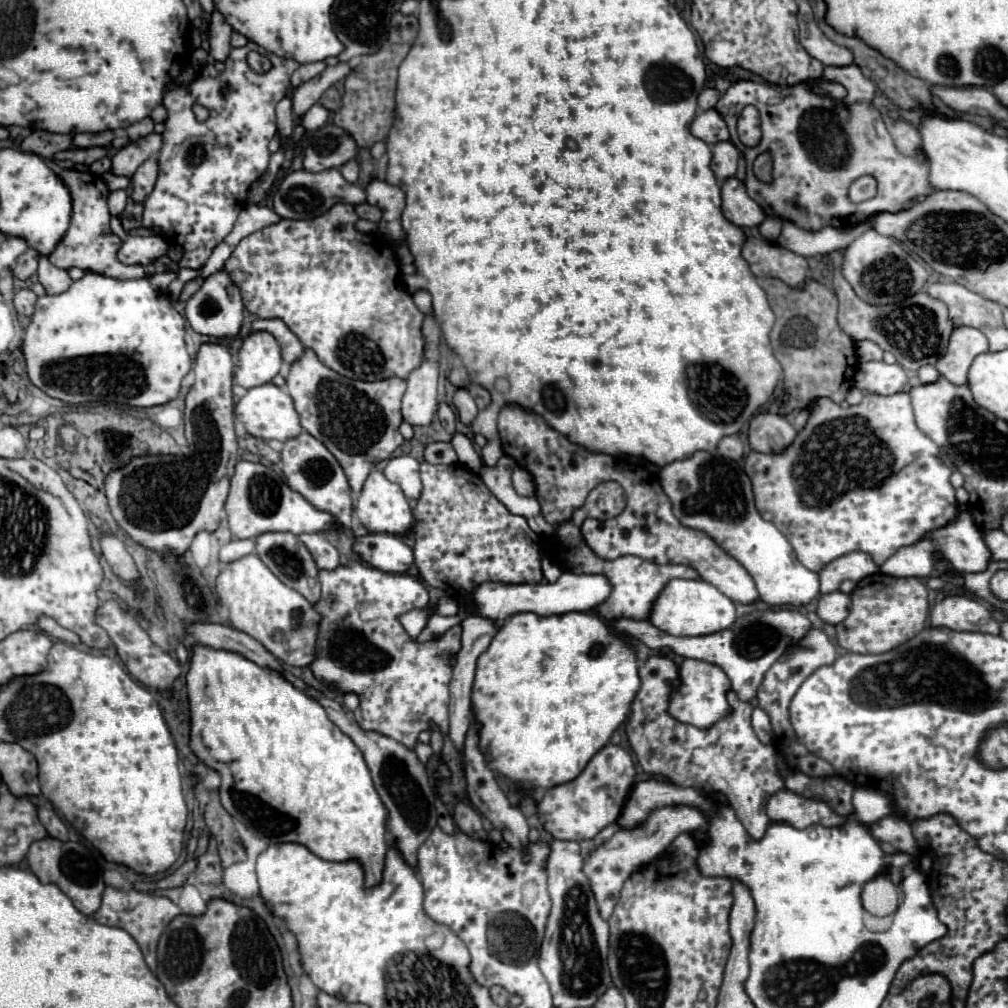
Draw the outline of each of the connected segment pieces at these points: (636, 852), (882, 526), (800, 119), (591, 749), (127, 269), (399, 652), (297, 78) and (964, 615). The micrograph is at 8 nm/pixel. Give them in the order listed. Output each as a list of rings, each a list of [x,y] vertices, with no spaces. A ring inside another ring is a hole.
[[[666,806],[666,808],[658,808],[654,810],[648,820],[644,824],[640,824],[634,830],[618,830],[604,846],[596,848],[590,858],[586,860],[584,868],[586,868],[586,876],[590,878],[592,884],[592,892],[596,896],[598,908],[600,908],[600,916],[604,920],[608,920],[612,916],[612,910],[618,902],[622,884],[628,880],[630,872],[634,872],[640,864],[650,862],[652,858],[656,858],[658,854],[662,854],[676,836],[684,834],[684,832],[694,832],[698,828],[706,828],[708,820],[704,818],[704,812],[696,806]]]
[[[896,392],[890,396],[880,396],[880,394],[868,394],[864,396],[864,400],[856,406],[850,408],[840,408],[836,402],[832,402],[830,398],[814,398],[808,404],[810,416],[806,426],[798,432],[796,440],[792,442],[790,448],[786,448],[782,454],[762,454],[762,452],[750,452],[744,460],[744,472],[750,476],[752,486],[754,486],[754,496],[756,496],[756,508],[760,510],[762,518],[776,524],[776,528],[788,538],[788,542],[792,544],[798,560],[818,572],[822,570],[826,564],[830,564],[832,560],[848,554],[848,552],[868,552],[874,556],[874,562],[880,566],[884,564],[898,548],[902,546],[910,546],[914,542],[918,542],[920,538],[924,538],[926,534],[930,534],[930,528],[936,530],[948,522],[952,522],[958,516],[958,506],[956,506],[956,498],[954,498],[954,488],[950,484],[950,474],[952,470],[940,460],[940,448],[918,430],[916,422],[914,422],[914,414],[912,414],[912,404],[910,404],[910,394],[908,392]]]
[[[850,64],[846,68],[828,66],[822,72],[822,80],[826,80],[826,82],[838,82],[848,92],[842,100],[832,100],[830,102],[834,108],[826,108],[826,96],[816,94],[814,88],[812,88],[812,82],[800,82],[796,86],[790,86],[788,88],[788,94],[778,104],[768,104],[768,102],[754,100],[754,82],[752,80],[740,80],[734,86],[730,86],[726,90],[726,94],[716,104],[718,112],[722,112],[728,128],[730,128],[730,140],[732,140],[732,144],[746,156],[748,172],[746,172],[746,182],[744,184],[746,184],[748,196],[762,206],[762,210],[766,212],[766,216],[780,218],[780,220],[790,220],[792,224],[796,224],[798,228],[804,228],[804,230],[820,230],[822,216],[826,216],[826,220],[828,218],[848,218],[848,216],[858,216],[858,220],[866,220],[872,214],[882,214],[882,212],[896,214],[896,212],[908,210],[914,204],[926,200],[930,194],[934,194],[936,188],[932,188],[930,182],[928,182],[928,158],[920,160],[916,156],[904,156],[894,146],[894,142],[892,142],[892,138],[890,138],[890,134],[888,134],[882,118],[880,118],[880,112],[872,106],[872,98],[874,98],[876,88],[874,88],[874,84],[870,84],[870,80],[866,80],[866,76],[862,76],[860,68],[856,64]],[[748,104],[756,106],[766,116],[766,118],[762,118],[762,140],[754,148],[746,148],[738,140],[738,134],[736,134],[738,114]],[[764,150],[770,150],[772,152],[772,158],[774,158],[774,182],[772,184],[762,184],[752,174],[752,160],[760,152],[764,152]],[[866,174],[876,178],[878,192],[876,192],[874,198],[870,198],[866,202],[852,204],[848,200],[848,188],[850,188],[850,184],[856,178],[866,176]],[[794,202],[798,202],[800,206],[804,206],[804,214],[802,214],[802,208],[794,208]]]
[[[532,612],[514,614],[476,662],[472,710],[482,720],[480,748],[490,768],[514,782],[546,790],[570,782],[626,720],[638,690],[640,676],[632,644],[612,634],[608,624],[594,612],[568,612],[546,618]]]
[[[44,158],[44,162],[62,178],[62,182],[66,184],[70,196],[72,196],[72,220],[70,220],[70,228],[68,232],[64,234],[64,238],[58,242],[58,246],[52,250],[50,254],[50,262],[62,270],[68,270],[72,266],[76,268],[82,268],[86,272],[98,272],[98,274],[104,274],[104,276],[110,276],[110,278],[120,278],[120,280],[126,280],[126,278],[146,278],[146,268],[140,266],[140,264],[122,264],[118,260],[118,250],[122,246],[122,240],[110,230],[110,212],[108,212],[108,204],[106,204],[106,194],[104,190],[108,190],[106,182],[102,176],[98,174],[92,174],[92,172],[78,172],[78,170],[64,170],[64,168],[58,168],[56,162],[52,158]]]
[[[348,560],[334,570],[320,570],[318,578],[322,584],[322,598],[314,604],[314,610],[320,614],[316,658],[310,664],[314,676],[340,694],[352,692],[360,698],[360,704],[354,710],[354,720],[364,730],[382,732],[408,748],[416,746],[420,730],[428,728],[430,720],[434,720],[442,732],[448,732],[448,684],[452,678],[448,656],[458,652],[462,630],[454,626],[438,642],[414,644],[402,624],[396,620],[402,612],[428,606],[428,592],[422,582],[412,576],[386,574],[356,560]]]
[[[310,62],[310,64],[302,64],[302,66],[294,72],[294,76],[292,76],[292,82],[290,82],[292,88],[298,88],[300,84],[312,80],[312,78],[318,76],[324,68],[326,68],[326,62]]]
[[[946,596],[930,612],[932,626],[946,626],[966,632],[1000,634],[1000,622],[978,600],[968,596]]]

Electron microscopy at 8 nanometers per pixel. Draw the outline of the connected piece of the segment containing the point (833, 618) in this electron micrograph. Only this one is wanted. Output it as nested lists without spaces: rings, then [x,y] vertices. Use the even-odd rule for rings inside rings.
[[[844,592],[822,594],[816,612],[826,624],[840,624],[850,612],[850,596]]]

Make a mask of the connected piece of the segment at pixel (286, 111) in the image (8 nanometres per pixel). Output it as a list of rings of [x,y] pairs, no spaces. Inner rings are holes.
[[[284,96],[276,104],[276,118],[278,118],[278,132],[284,136],[282,142],[286,142],[286,136],[290,136],[292,130],[294,130],[294,114],[292,114],[292,100],[290,100],[290,96]]]

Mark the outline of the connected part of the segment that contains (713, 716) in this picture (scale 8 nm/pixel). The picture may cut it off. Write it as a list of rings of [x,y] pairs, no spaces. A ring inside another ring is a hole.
[[[684,658],[682,664],[678,666],[678,686],[670,694],[668,714],[672,718],[676,718],[678,722],[708,730],[718,720],[732,714],[732,706],[728,704],[728,698],[726,698],[730,690],[732,690],[730,678],[724,674],[722,668],[718,668],[716,664],[710,664],[710,662]]]

